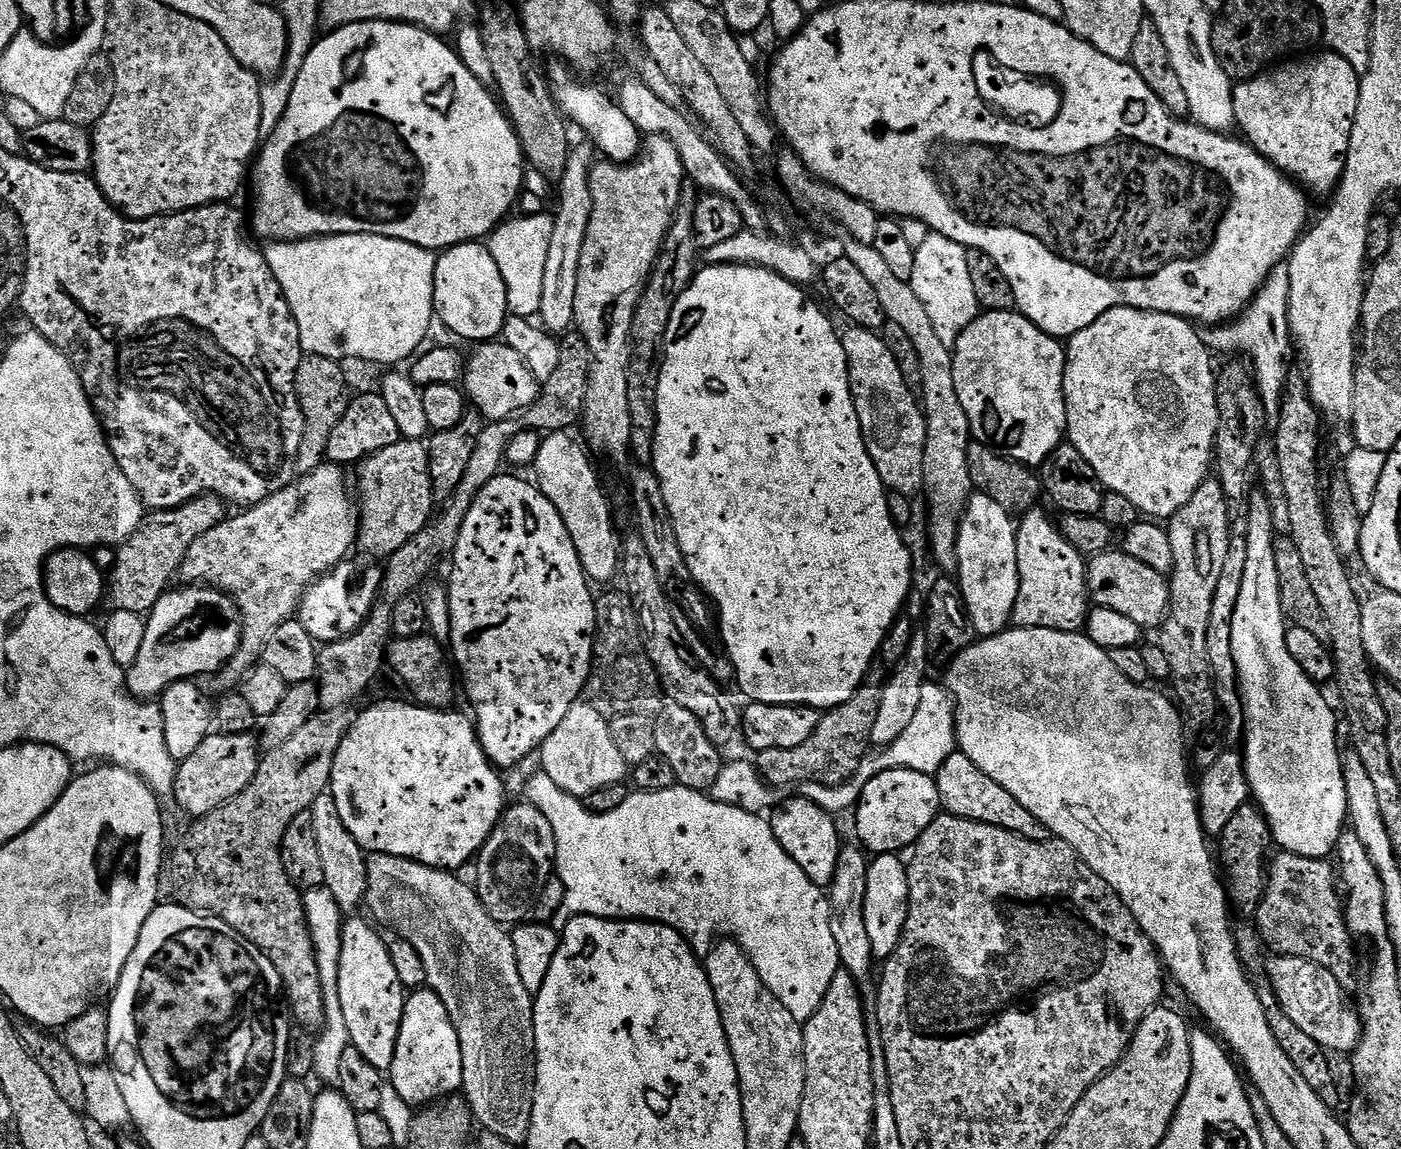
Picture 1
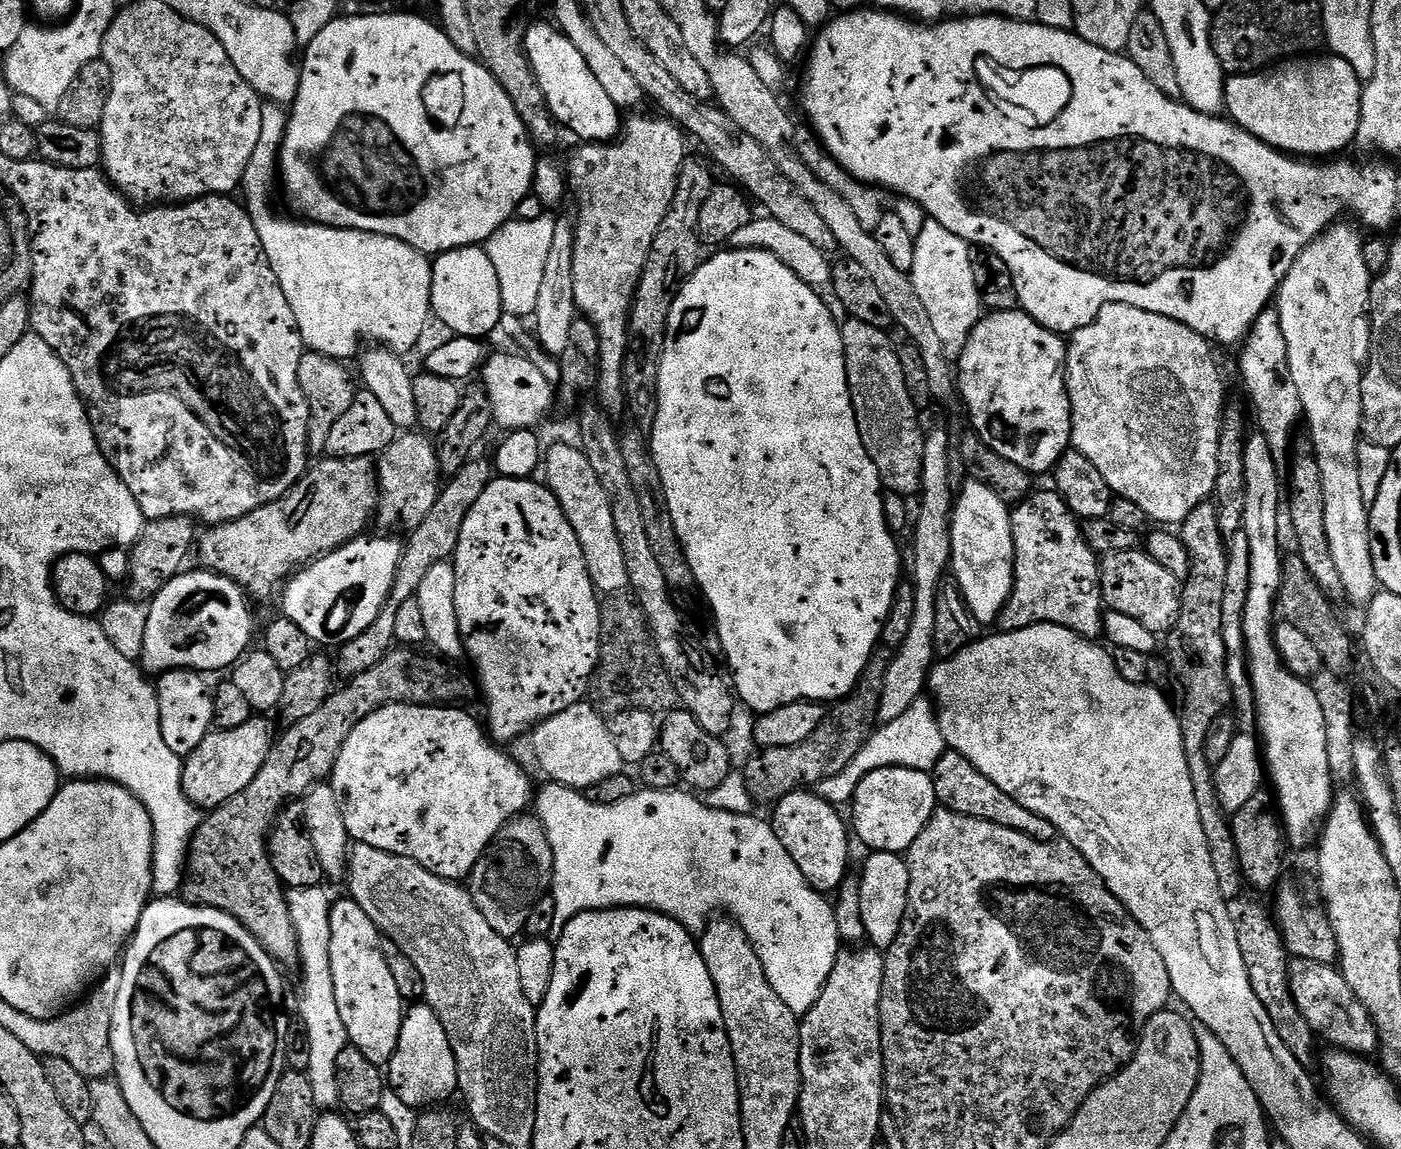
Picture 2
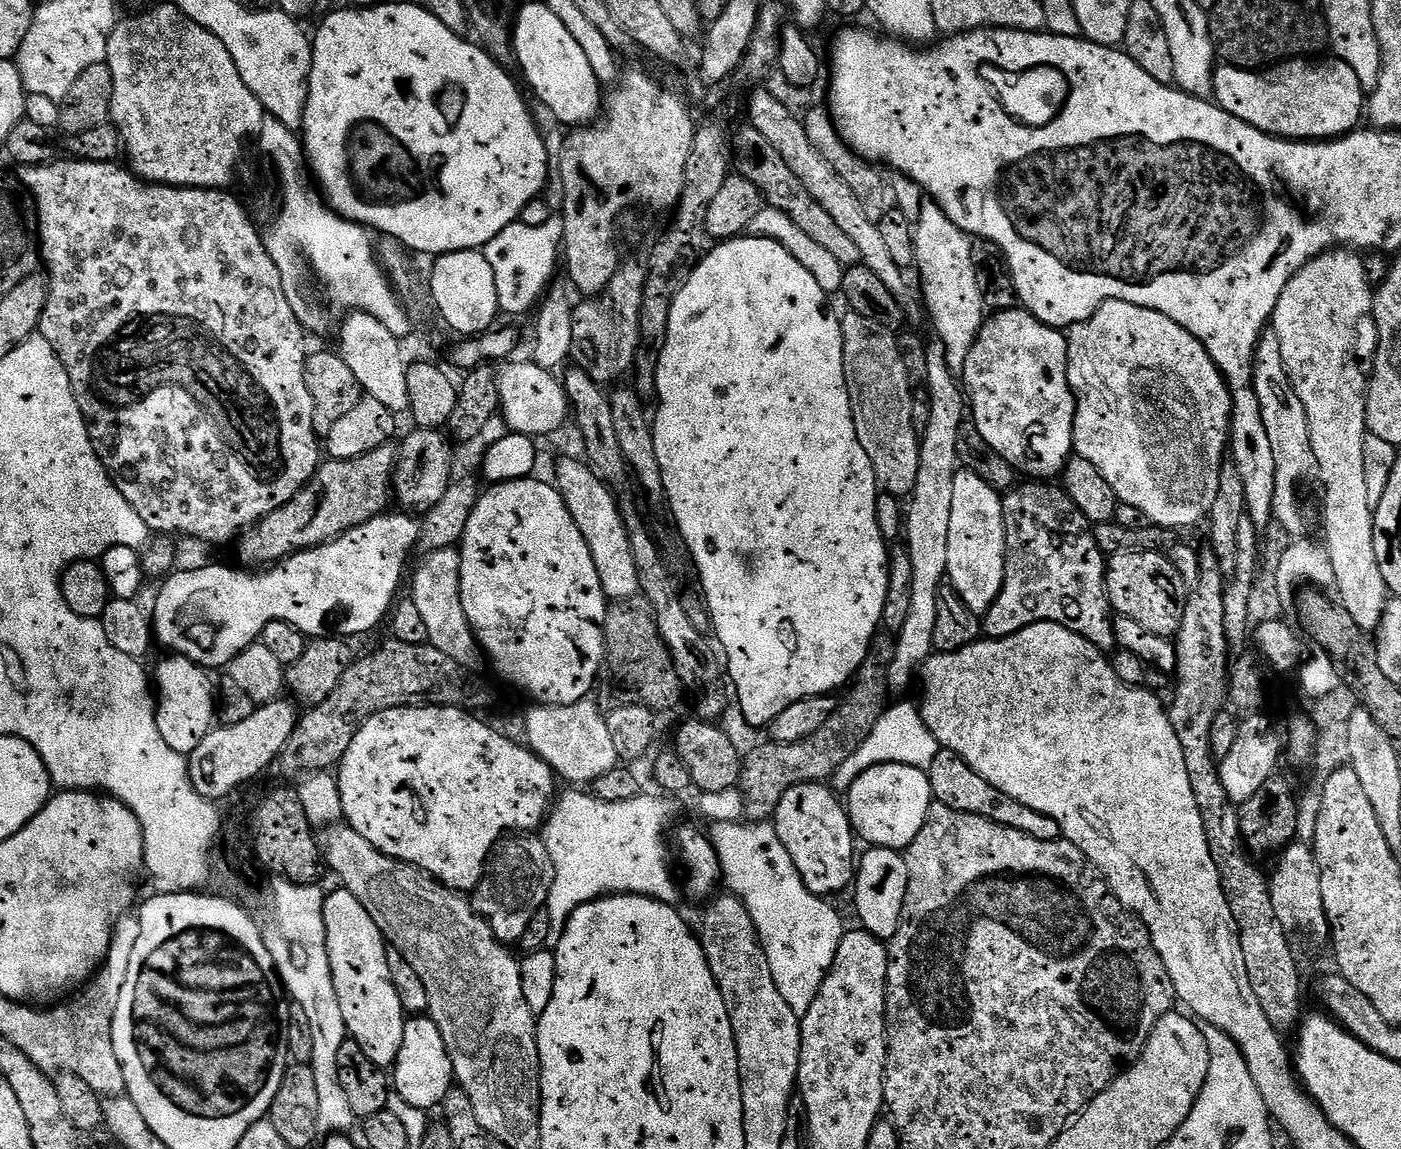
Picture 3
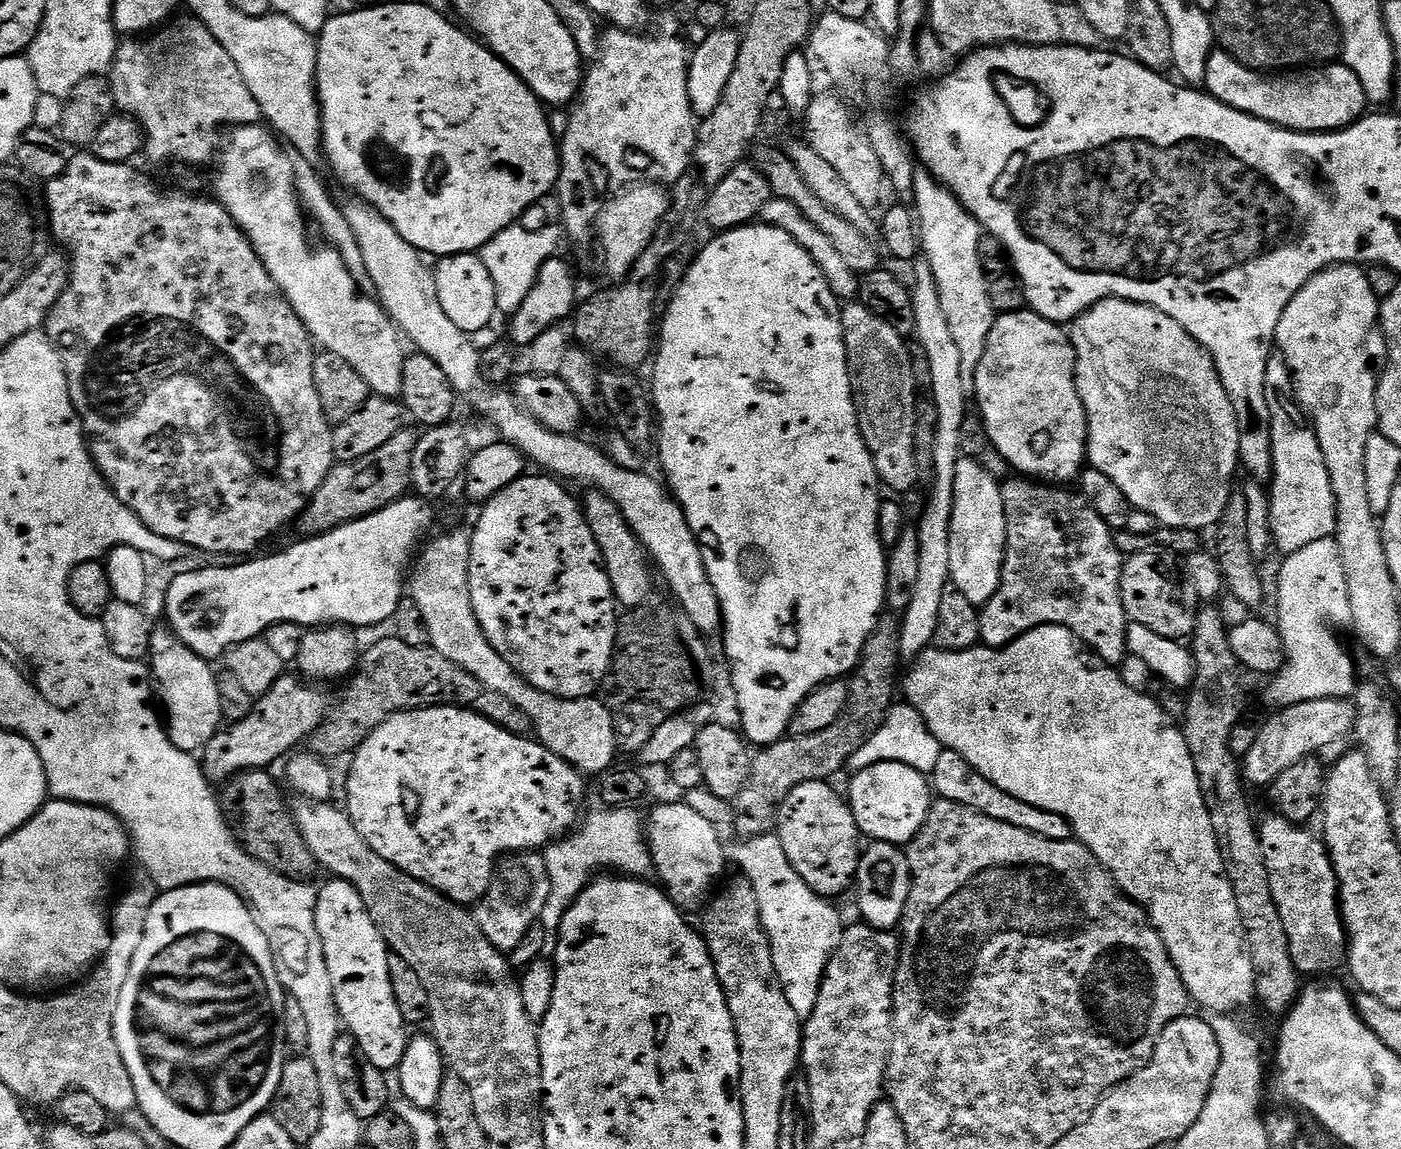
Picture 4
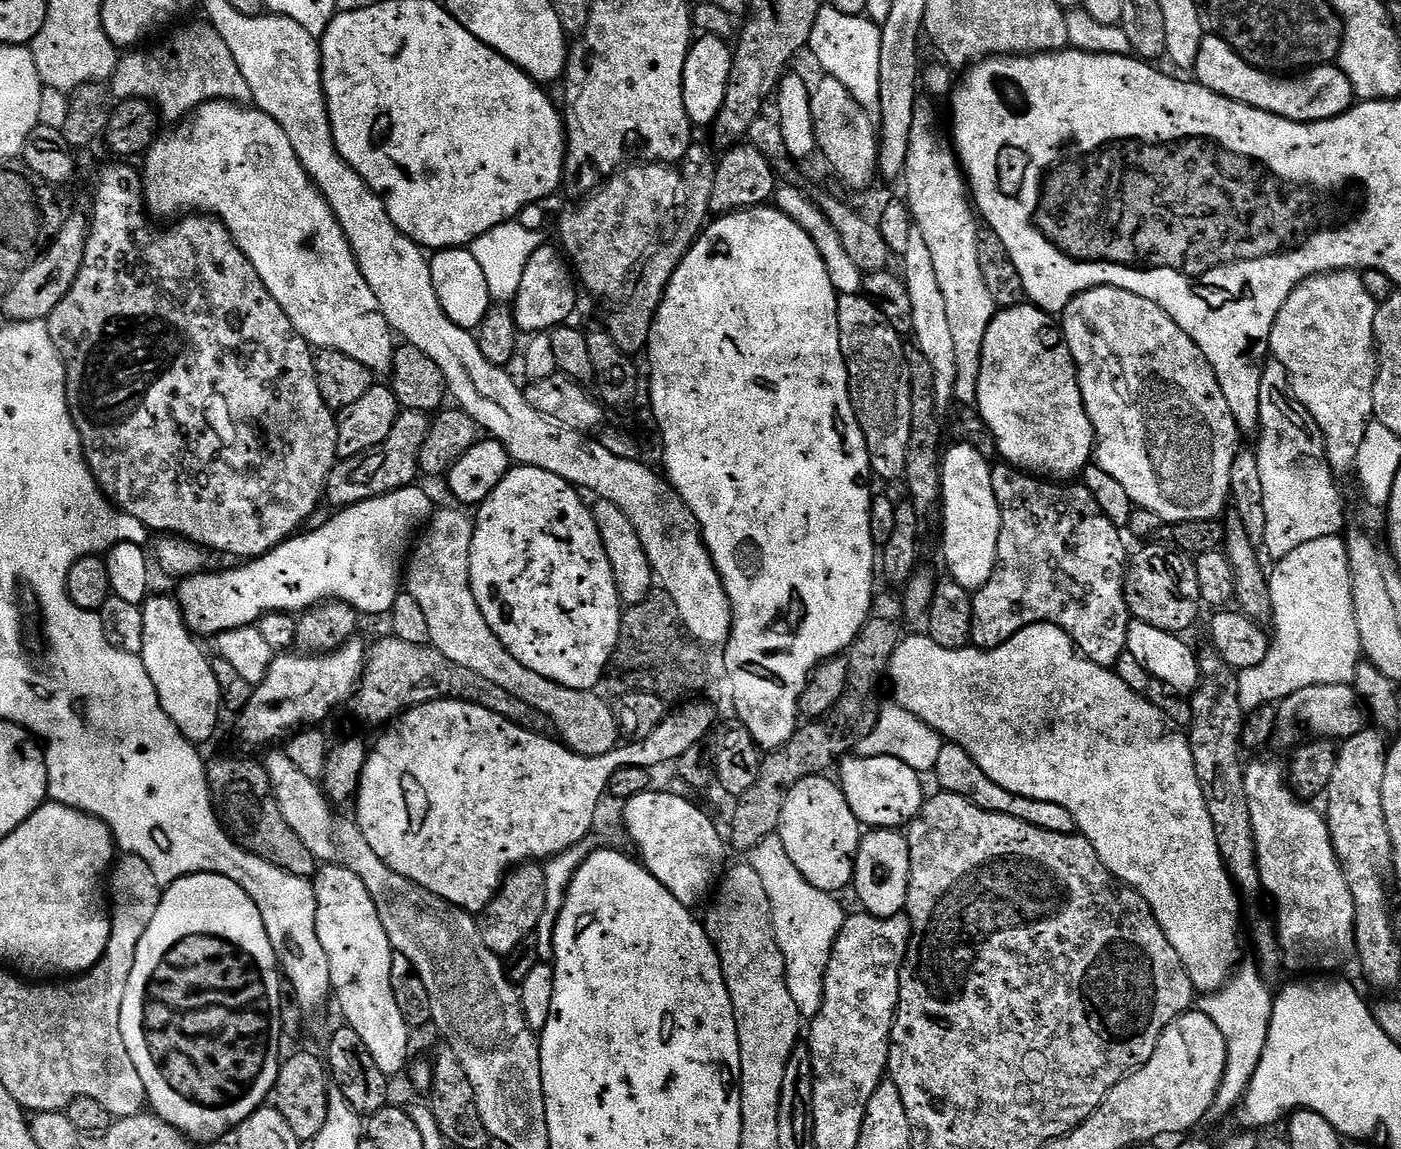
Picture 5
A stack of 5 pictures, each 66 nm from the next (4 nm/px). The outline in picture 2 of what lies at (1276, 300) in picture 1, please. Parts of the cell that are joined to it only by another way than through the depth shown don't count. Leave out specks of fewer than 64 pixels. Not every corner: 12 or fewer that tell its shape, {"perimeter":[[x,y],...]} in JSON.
{"perimeter":[[1275,307],[1253,322],[1240,376],[1255,427],[1287,461],[1304,407]]}

